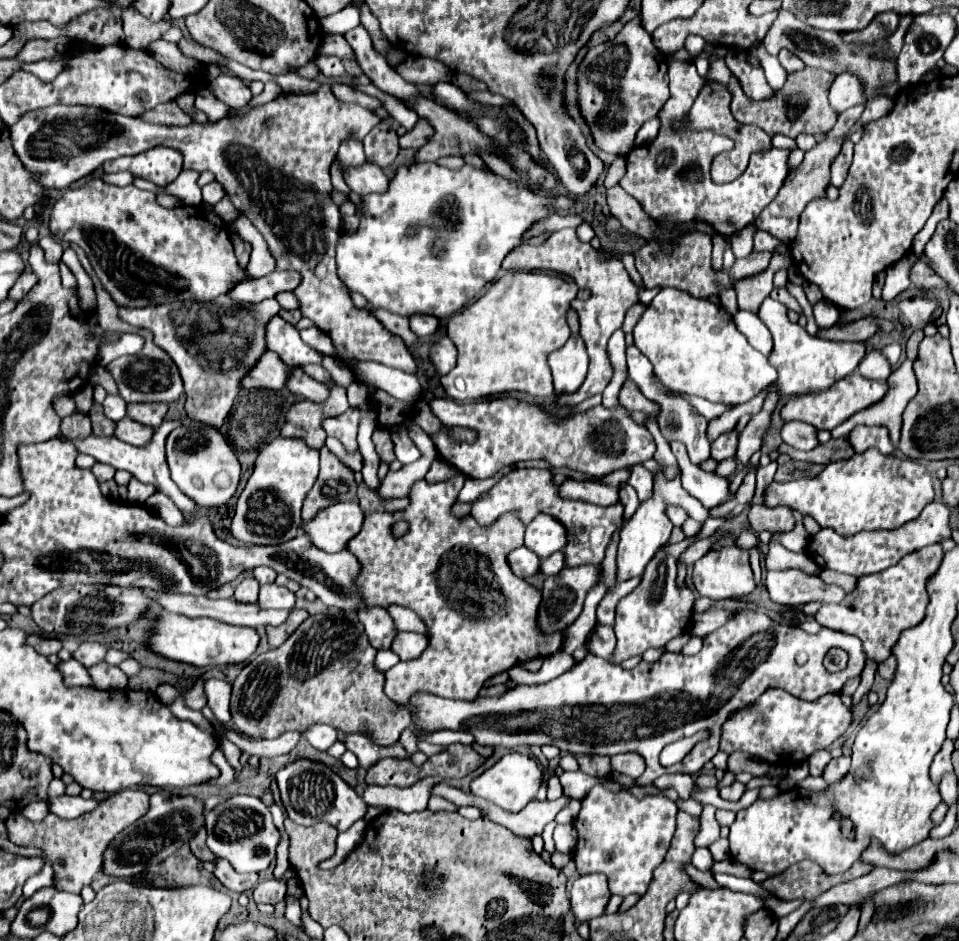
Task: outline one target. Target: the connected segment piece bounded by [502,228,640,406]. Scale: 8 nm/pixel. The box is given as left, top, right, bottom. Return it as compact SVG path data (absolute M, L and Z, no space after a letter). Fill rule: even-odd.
M566 228L560 232L554 232L550 236L550 240L546 240L540 246L524 244L524 246L516 248L516 252L512 252L504 260L502 268L504 270L554 270L554 272L574 278L580 288L586 288L592 292L592 296L588 300L574 300L572 302L572 308L580 316L580 336L588 348L588 358L590 358L588 376L586 376L584 384L574 394L558 396L558 402L562 406L576 406L578 402L582 402L594 394L600 394L612 378L612 364L606 354L608 338L622 326L626 310L638 302L638 290L640 290L630 280L622 262L620 260L600 262L600 254L588 242L580 242L574 228Z

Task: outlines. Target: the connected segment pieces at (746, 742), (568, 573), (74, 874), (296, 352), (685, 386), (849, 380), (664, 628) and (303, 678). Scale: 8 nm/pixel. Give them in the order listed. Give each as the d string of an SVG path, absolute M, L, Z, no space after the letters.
M770 688L764 696L760 696L760 704L756 704L756 708L744 708L744 712L736 712L736 716L724 724L720 750L726 754L742 750L770 764L790 766L810 758L816 750L828 748L840 734L846 732L850 722L852 712L842 704L838 694L806 702L788 696L784 690Z
M586 564L586 566L580 566L580 568L564 568L556 576L548 576L544 580L542 602L540 602L540 612L538 612L538 628L546 636L554 634L554 632L562 632L564 628L568 628L580 616L584 596L588 592L588 588L592 588L592 584L596 584L596 576L600 576L598 568Z
M122 790L102 800L92 812L74 820L60 820L58 816L48 814L42 822L30 822L22 814L12 814L4 824L8 840L16 846L36 846L44 850L46 858L52 862L52 868L56 872L56 888L80 894L80 890L100 874L102 854L112 836L116 836L132 822L140 820L140 816L144 816L146 810L148 794L144 790Z
M274 316L266 326L266 350L276 352L278 358L288 366L302 366L308 362L320 362L324 358L324 354L304 344L298 330L280 316Z
M662 288L634 328L636 348L654 366L656 378L670 390L694 394L710 402L748 402L778 378L762 352L756 352L718 304L696 300L680 288Z
M852 372L852 376L846 376L844 380L838 380L836 384L832 384L824 392L810 392L810 394L802 394L802 396L796 396L796 398L788 400L782 406L780 416L782 416L784 422L802 420L802 422L812 424L818 430L832 430L832 428L840 426L844 420L848 420L852 414L856 414L858 410L864 410L864 408L880 402L886 392L888 392L886 382L868 380L868 378L860 376L858 372Z
M662 550L650 560L646 566L642 582L636 586L632 594L622 598L616 606L616 650L610 658L612 664L620 664L622 660L630 656L640 656L648 648L660 648L668 640L684 634L688 630L688 622L692 618L692 606L694 606L694 592L684 586L680 588L678 582L678 572L676 572L676 558L666 556Z
M308 616L280 648L250 658L240 670L232 684L232 722L240 734L252 738L276 738L308 724L328 724L340 732L348 732L348 728L376 728L376 736L384 744L392 744L408 728L408 716L404 712L392 712L396 704L384 694L384 674L374 668L374 656L376 650L370 646L364 626L352 616Z

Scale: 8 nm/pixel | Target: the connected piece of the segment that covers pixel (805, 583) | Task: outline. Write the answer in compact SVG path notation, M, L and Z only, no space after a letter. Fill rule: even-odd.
M768 570L766 588L770 600L784 606L800 606L810 600L822 600L826 604L838 604L846 594L838 586L826 586L818 576L810 576L802 570Z

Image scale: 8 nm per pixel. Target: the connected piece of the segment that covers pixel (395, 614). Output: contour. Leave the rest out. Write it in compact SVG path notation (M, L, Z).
M395 604L390 605L387 610L399 632L416 632L428 636L426 624L412 610L400 608L400 606Z

